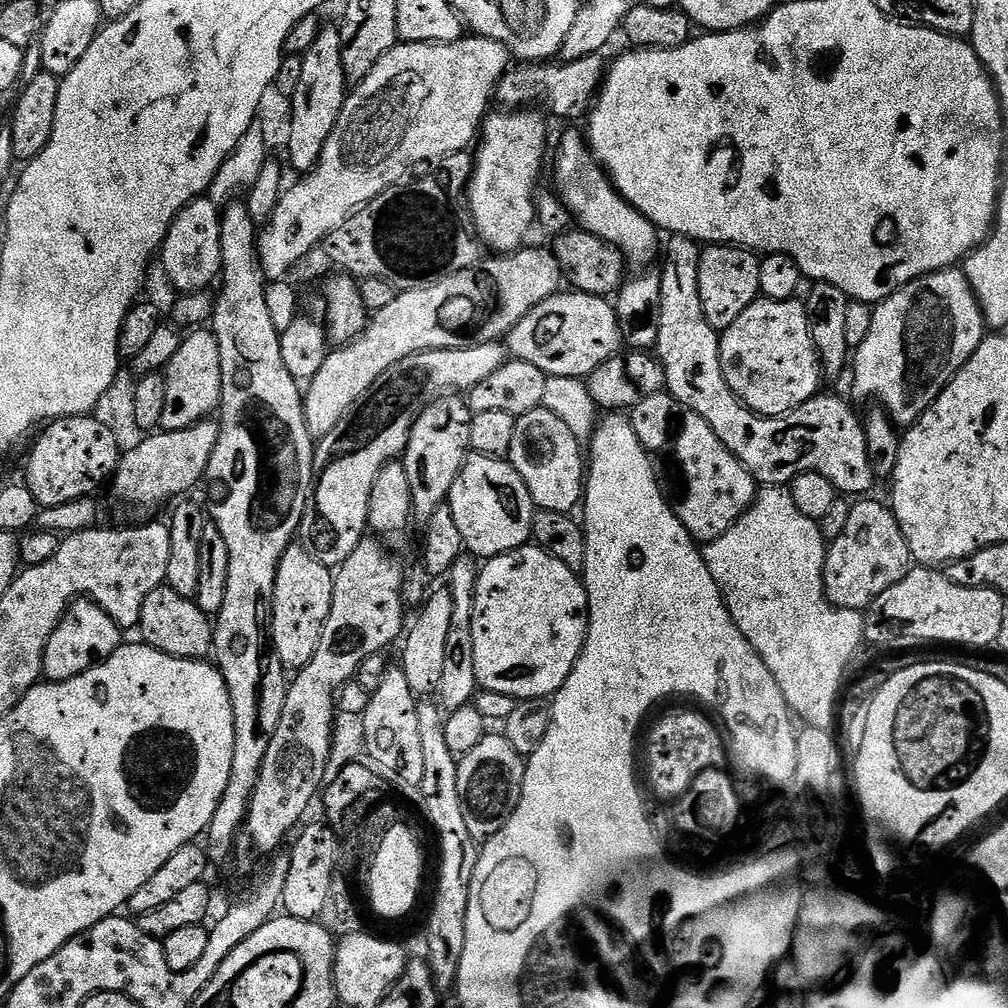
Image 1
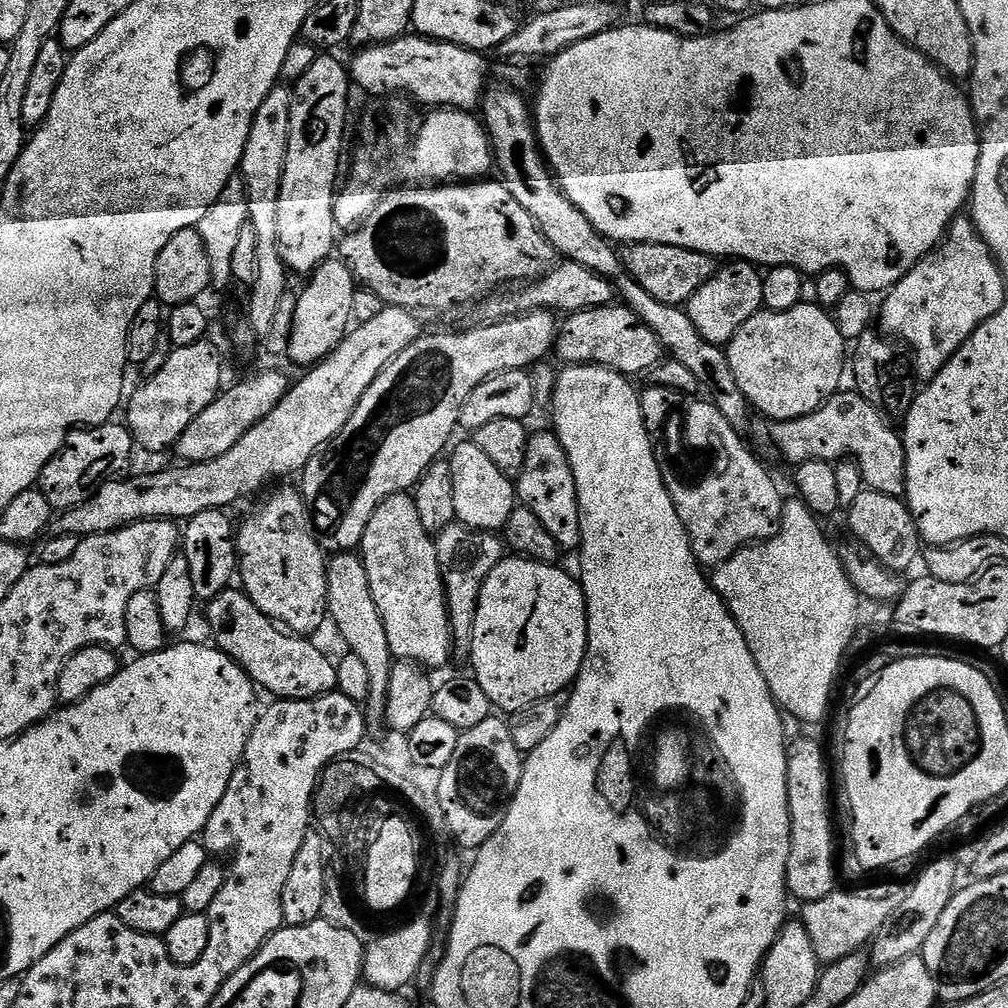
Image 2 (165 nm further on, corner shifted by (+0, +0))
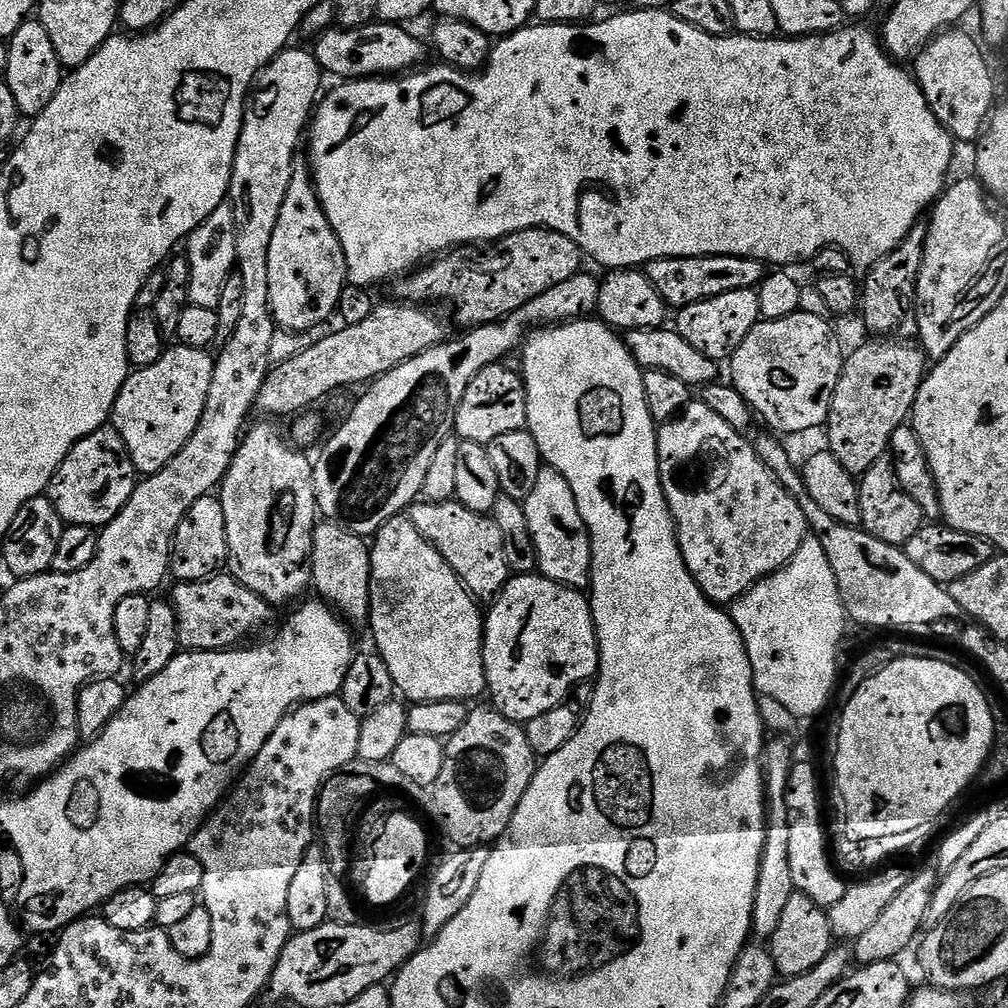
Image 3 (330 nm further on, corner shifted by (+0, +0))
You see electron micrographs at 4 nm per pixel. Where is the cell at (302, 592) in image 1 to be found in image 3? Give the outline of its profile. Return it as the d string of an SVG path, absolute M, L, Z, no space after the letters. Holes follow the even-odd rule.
M253 423L241 439L240 449L234 454L218 495L222 502L222 514L226 518L227 571L242 582L242 586L254 590L254 594L269 604L279 606L291 600L299 601L305 595L303 592L309 591L312 582L312 539L318 523L318 509L312 477L313 461L296 452L300 450L291 439L286 438L285 429L283 432L276 425L279 423L260 423L264 424Z

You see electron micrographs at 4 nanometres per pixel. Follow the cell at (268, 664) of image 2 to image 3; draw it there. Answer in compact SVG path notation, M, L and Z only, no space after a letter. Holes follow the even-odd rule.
M230 574L180 582L175 586L177 588L170 593L170 599L178 618L181 649L190 652L232 650L243 645L247 636L262 631L272 620L273 605L254 594L254 590L242 586L242 582L238 582Z

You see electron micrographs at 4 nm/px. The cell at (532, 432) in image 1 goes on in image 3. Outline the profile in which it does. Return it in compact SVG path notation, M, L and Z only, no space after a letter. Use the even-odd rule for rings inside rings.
M541 467L534 491L522 503L526 526L530 526L530 538L534 538L534 550L538 554L539 575L567 588L587 589L592 575L592 543L586 522L578 514L578 502L574 490L570 490L570 482L562 478L557 468Z

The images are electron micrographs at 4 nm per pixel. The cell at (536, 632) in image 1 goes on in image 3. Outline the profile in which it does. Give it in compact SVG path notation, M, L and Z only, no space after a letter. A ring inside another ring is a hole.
M516 574L509 579L500 595L491 601L489 610L486 612L484 622L484 683L486 685L487 695L492 695L490 700L491 707L502 713L507 720L512 720L515 724L521 726L528 723L529 720L538 718L538 714L546 714L546 710L554 710L554 706L565 703L569 699L568 695L573 692L577 686L591 681L600 670L600 643L596 640L596 627L592 617L592 606L589 597L581 589L567 588L565 584L556 584L553 580L547 580L545 576L539 574Z

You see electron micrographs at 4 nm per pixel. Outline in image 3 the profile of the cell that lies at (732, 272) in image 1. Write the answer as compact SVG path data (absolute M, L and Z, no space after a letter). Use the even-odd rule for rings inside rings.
M756 288L746 290L730 290L730 294L718 294L714 298L706 298L702 302L694 302L690 306L679 309L675 313L676 324L674 330L694 350L699 350L701 354L706 354L706 358L717 362L727 361L742 346L742 338L754 330L754 326L759 324L762 317L758 310L758 294Z

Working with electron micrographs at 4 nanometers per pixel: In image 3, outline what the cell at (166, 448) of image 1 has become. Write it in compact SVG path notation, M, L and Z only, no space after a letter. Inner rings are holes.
M411 302L395 303L381 303L370 318L357 324L344 324L337 332L316 338L308 350L275 365L266 382L262 382L255 411L261 412L264 418L295 417L309 411L339 388L348 388L351 384L367 385L402 362L444 343L444 324L434 313L427 312L427 307Z

